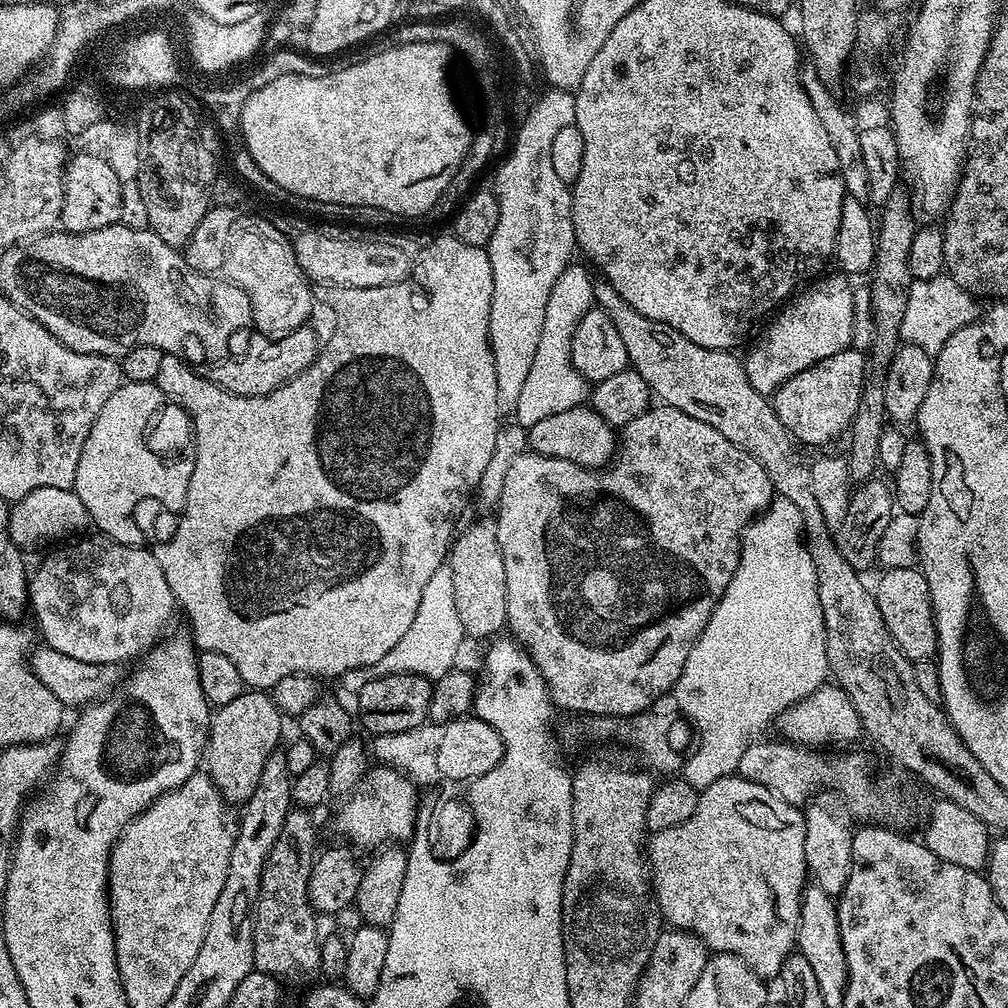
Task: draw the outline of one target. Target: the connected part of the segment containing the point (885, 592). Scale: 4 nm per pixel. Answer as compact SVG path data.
M919 567L889 568L879 573L880 581L874 584L876 605L886 622L886 630L910 661L930 660L936 654L936 611L932 609L930 590Z

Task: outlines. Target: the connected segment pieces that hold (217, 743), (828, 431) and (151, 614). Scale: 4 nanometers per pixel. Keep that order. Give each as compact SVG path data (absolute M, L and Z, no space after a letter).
M246 690L234 702L219 705L208 722L208 738L204 741L203 771L214 782L225 802L242 806L254 794L266 758L280 746L280 731L285 721L271 695L264 690Z
M856 346L844 348L801 373L794 374L775 391L770 400L772 409L776 411L778 422L786 426L793 440L801 445L828 444L839 432L847 433L851 429L852 419L866 385L864 371L870 367L863 354Z
M92 534L89 540L80 539L53 547L49 551L53 552L31 573L28 602L31 615L36 615L35 627L38 632L40 627L47 647L58 650L58 654L78 658L78 662L120 666L123 660L135 661L165 635L164 627L172 620L172 608L174 612L177 607L170 586L166 586L166 574L158 566L155 551L147 552L144 546L119 544L103 534Z

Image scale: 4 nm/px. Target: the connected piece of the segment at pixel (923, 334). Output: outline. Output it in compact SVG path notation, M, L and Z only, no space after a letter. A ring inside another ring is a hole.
M946 272L934 278L913 280L907 292L907 302L901 320L899 337L905 342L935 355L962 326L972 324L982 314L977 300L971 293L960 288Z

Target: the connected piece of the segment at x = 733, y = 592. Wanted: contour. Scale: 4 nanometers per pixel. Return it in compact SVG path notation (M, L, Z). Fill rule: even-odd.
M783 498L773 499L772 503L745 528L740 542L738 570L734 574L730 586L726 586L724 597L716 603L716 609L710 614L702 634L696 639L696 645L690 650L690 658L686 658L686 666L682 666L682 674L670 693L671 699L676 699L676 704L680 707L677 708L679 715L692 725L695 739L698 741L695 747L691 749L690 755L685 759L682 769L683 780L692 788L703 790L714 782L718 782L718 778L733 775L738 766L738 758L742 758L742 754L746 754L746 746L755 744L760 740L767 733L764 731L775 725L777 716L782 715L787 708L794 706L802 698L814 694L814 690L818 690L829 679L830 673L826 658L826 630L822 618L822 602L818 602L818 578L814 570L814 562L810 562L810 554L804 545L803 534L802 514L798 514L798 506L794 506L794 502Z

